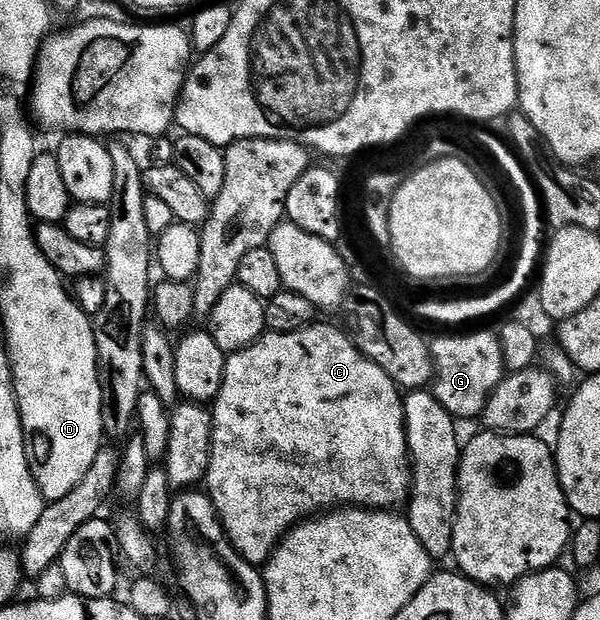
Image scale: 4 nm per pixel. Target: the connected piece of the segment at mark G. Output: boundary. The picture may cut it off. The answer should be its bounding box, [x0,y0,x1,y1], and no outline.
[431,330,505,419]

